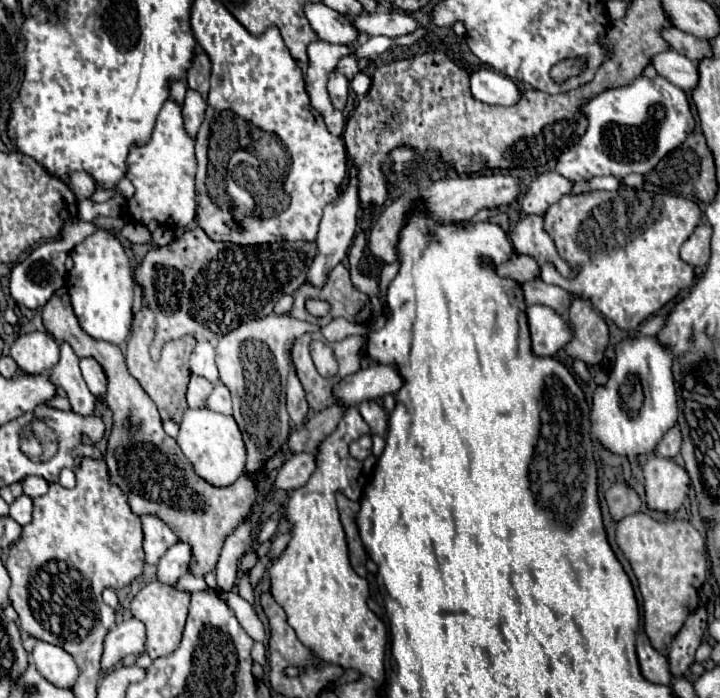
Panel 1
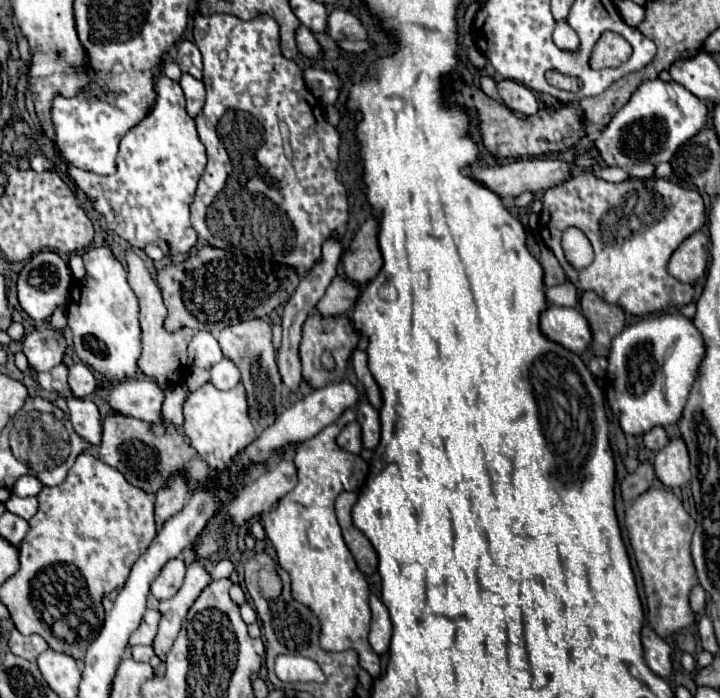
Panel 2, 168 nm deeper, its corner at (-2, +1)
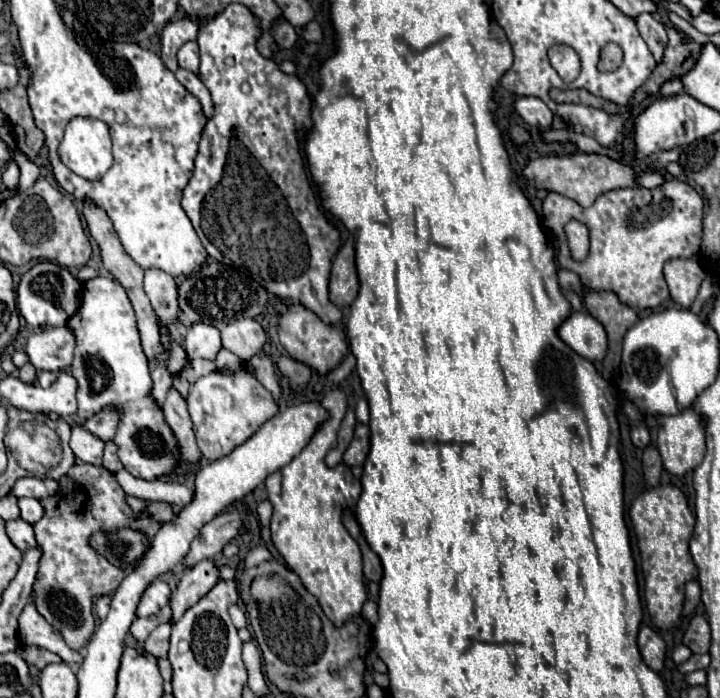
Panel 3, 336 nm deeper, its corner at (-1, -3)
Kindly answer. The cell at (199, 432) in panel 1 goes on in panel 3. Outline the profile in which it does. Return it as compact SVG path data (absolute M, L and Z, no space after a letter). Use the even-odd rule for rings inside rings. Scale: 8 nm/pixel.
M246 369L234 375L208 373L200 377L188 391L188 413L194 423L194 433L202 455L216 461L252 437L260 425L278 413L278 403L272 393L264 389Z

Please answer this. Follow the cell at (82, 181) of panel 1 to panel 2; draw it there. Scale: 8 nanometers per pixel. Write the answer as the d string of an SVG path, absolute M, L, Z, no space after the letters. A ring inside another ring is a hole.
M33 155L33 157L31 157L31 163L29 163L29 167L31 167L33 171L41 173L41 171L53 169L53 163L51 163L47 157L43 157L43 155Z

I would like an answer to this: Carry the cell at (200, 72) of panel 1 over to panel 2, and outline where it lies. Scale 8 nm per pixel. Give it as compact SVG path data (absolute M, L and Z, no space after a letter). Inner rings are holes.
M181 39L177 43L177 65L181 67L183 73L193 75L195 79L201 79L203 75L203 63L201 63L201 53L197 45L189 39Z

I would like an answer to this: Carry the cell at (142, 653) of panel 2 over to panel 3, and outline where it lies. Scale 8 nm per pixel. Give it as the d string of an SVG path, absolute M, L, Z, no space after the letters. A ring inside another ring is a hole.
M152 631L152 635L144 643L144 651L154 657L166 657L168 639L170 639L170 631Z

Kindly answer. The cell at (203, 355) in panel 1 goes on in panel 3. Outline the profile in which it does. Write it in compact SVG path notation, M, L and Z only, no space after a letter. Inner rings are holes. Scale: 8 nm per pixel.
M196 323L188 327L188 335L184 341L184 349L188 353L188 359L210 359L214 361L220 345L220 333L216 327L208 327L204 323Z

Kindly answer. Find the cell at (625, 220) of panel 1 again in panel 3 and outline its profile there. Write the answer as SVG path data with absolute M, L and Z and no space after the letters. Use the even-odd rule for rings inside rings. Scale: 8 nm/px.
M676 177L664 179L664 183L656 189L632 187L606 191L588 209L560 193L548 193L542 201L542 225L554 241L560 267L578 273L586 289L612 291L624 305L636 311L656 309L668 299L662 265L668 259L698 253L702 217L704 199L688 183ZM572 219L584 223L590 231L590 255L584 263L576 263L566 245L564 225Z

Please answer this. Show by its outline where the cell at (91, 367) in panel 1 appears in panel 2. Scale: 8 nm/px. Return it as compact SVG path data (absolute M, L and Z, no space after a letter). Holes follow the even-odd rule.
M69 363L69 389L73 393L73 397L77 399L85 399L89 395L93 395L95 387L97 387L97 379L93 375L93 371L89 367L85 367L83 363Z

